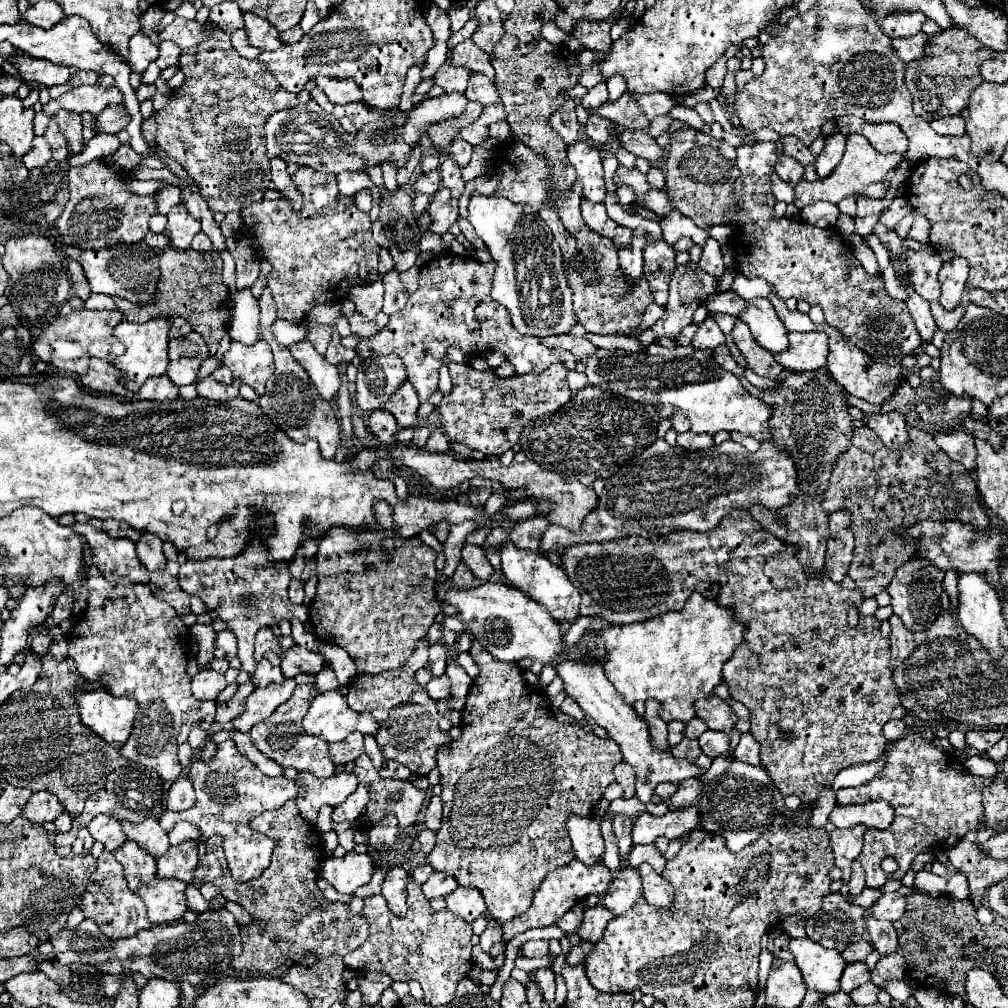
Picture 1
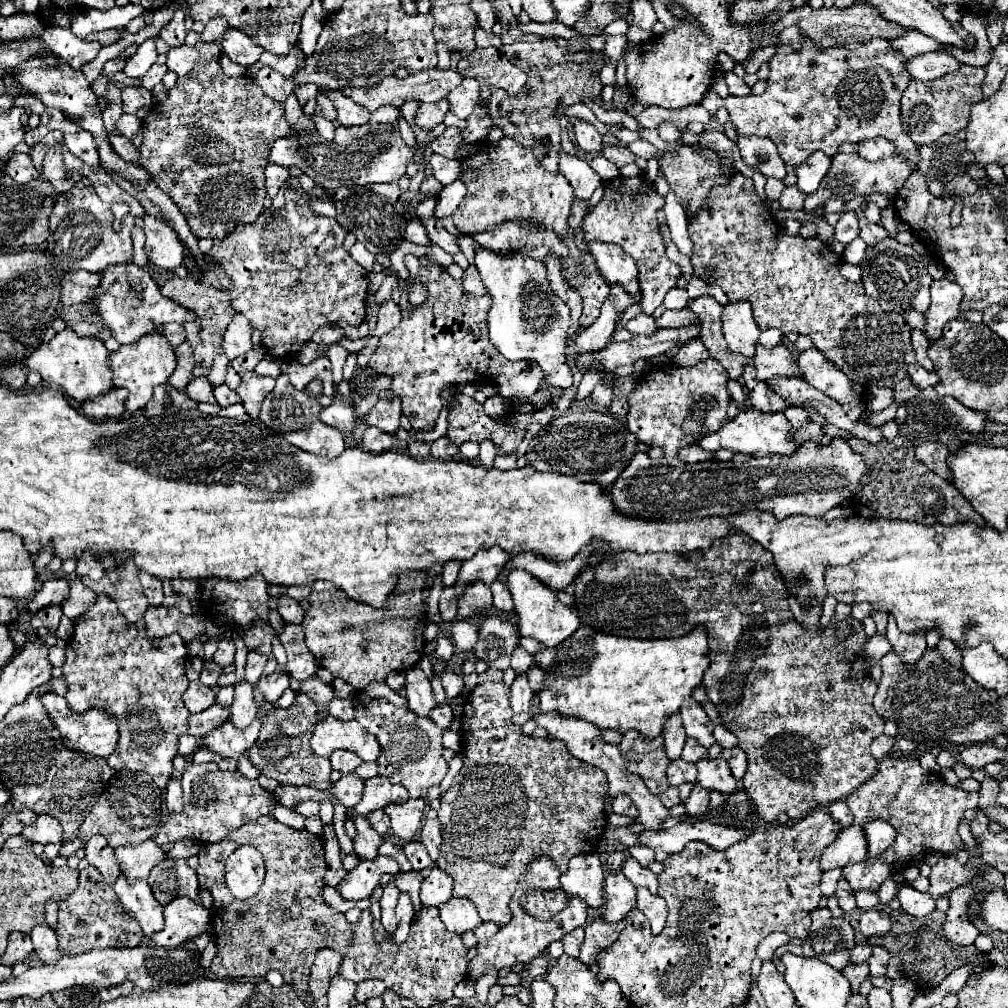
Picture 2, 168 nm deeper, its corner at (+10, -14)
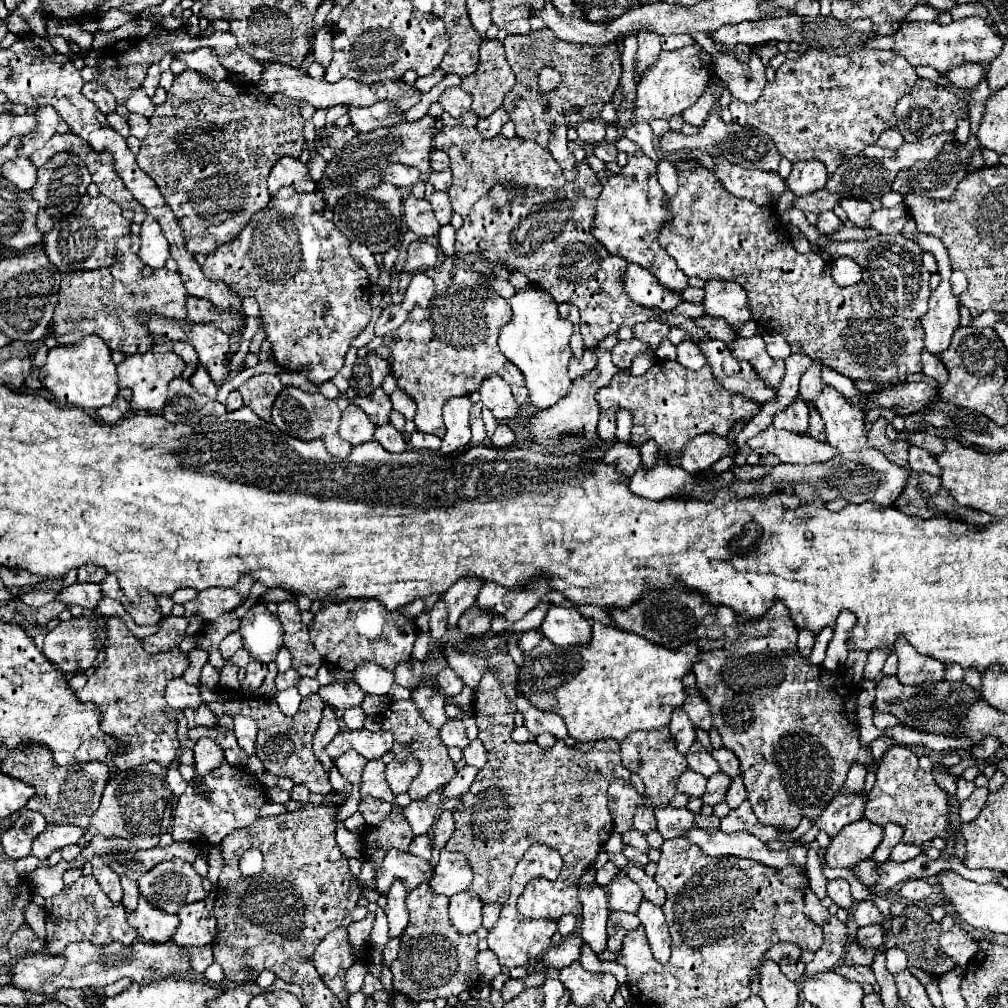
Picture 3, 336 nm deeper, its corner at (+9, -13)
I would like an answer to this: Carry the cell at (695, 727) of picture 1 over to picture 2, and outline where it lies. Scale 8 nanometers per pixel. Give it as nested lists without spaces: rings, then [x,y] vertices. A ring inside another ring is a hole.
[[[688,738],[680,758],[686,760],[686,762],[696,762],[696,760],[706,758],[706,756],[708,756],[708,750],[704,746],[700,746],[700,742],[696,742],[696,738]]]

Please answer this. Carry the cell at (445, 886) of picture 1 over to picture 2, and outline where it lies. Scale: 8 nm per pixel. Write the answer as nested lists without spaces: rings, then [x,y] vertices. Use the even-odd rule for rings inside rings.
[[[434,868],[424,880],[420,888],[420,900],[424,906],[440,906],[452,896],[452,878],[442,870]]]

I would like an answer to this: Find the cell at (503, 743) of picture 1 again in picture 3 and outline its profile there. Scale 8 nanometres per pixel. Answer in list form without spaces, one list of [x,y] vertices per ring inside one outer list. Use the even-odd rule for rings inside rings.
[[[485,673],[485,677],[475,689],[473,717],[479,725],[479,739],[483,741],[489,753],[489,761],[479,771],[471,791],[461,797],[465,807],[461,811],[455,811],[457,829],[447,843],[447,849],[457,849],[465,853],[471,861],[475,879],[467,891],[477,895],[483,903],[499,901],[503,905],[509,897],[509,881],[511,881],[513,869],[521,861],[523,853],[533,843],[545,843],[547,847],[553,847],[563,857],[561,875],[557,877],[557,881],[537,881],[537,883],[534,883],[534,879],[530,881],[517,901],[517,909],[523,917],[529,917],[529,919],[555,921],[565,913],[579,917],[581,901],[579,901],[577,879],[591,867],[597,853],[603,849],[605,841],[613,833],[613,821],[607,809],[607,789],[615,779],[629,779],[631,771],[621,765],[619,743],[609,739],[597,741],[591,751],[569,747],[559,739],[555,741],[553,747],[547,747],[547,749],[539,747],[537,743],[515,743],[511,739],[511,731],[515,729],[515,711],[511,708],[515,708],[515,703],[503,695],[503,689],[495,679],[495,673]]]

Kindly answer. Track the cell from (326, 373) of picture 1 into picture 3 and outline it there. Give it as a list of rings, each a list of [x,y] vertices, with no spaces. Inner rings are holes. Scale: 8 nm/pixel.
[[[349,405],[343,415],[341,415],[341,427],[339,427],[339,435],[353,443],[353,445],[361,445],[373,439],[375,433],[375,425],[369,421],[369,417],[365,415],[365,411],[357,405]]]

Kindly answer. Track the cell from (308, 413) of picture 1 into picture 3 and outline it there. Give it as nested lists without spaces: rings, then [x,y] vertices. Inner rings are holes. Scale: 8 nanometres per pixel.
[[[287,387],[279,393],[279,397],[273,405],[273,423],[283,433],[297,437],[297,439],[303,439],[303,441],[321,439],[333,457],[345,459],[351,453],[351,445],[339,437],[339,421],[341,421],[341,409],[337,407],[335,399],[327,399],[319,391],[317,393],[305,393],[297,387]]]

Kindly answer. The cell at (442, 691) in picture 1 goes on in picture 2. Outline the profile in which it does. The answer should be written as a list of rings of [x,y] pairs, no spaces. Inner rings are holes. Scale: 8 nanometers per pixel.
[[[438,704],[436,708],[432,708],[430,718],[436,722],[436,726],[440,726],[442,730],[448,730],[450,724],[452,724],[454,714],[452,714],[452,708],[448,704]]]

